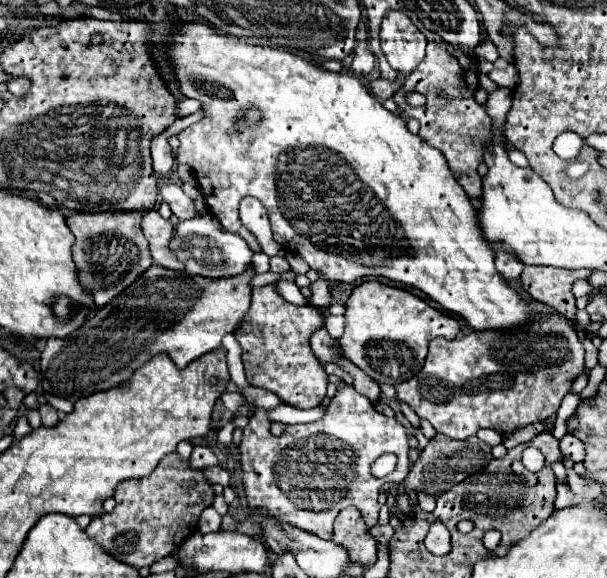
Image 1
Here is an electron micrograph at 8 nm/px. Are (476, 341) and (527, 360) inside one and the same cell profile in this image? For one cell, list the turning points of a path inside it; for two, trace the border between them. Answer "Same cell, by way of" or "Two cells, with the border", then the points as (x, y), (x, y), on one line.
Same cell, by way of (501, 359)

